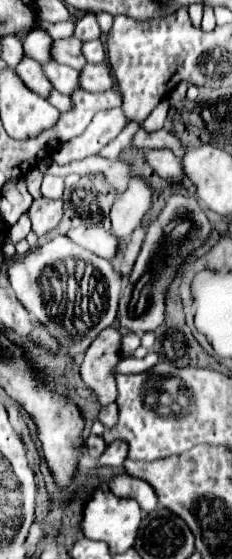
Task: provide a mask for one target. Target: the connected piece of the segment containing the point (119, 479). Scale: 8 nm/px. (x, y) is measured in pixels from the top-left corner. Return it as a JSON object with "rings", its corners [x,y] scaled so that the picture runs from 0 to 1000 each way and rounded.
{"rings":[[[513,848],[478,859],[478,880],[496,887],[522,887],[522,891],[573,891],[608,902],[608,912],[625,916],[651,916],[685,905],[685,894],[677,894],[677,884],[659,880],[651,866],[634,866],[625,859],[608,855],[573,855],[556,848]]]}

